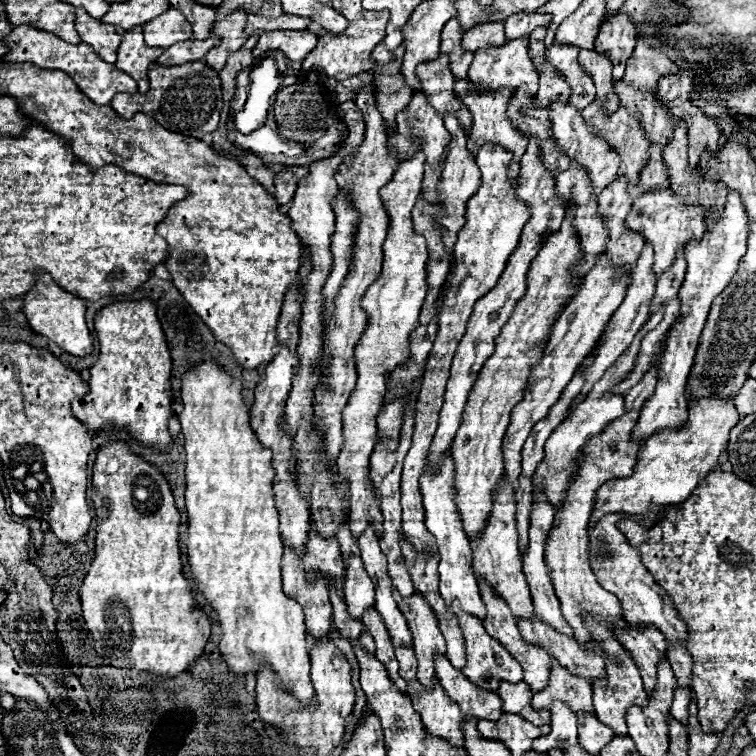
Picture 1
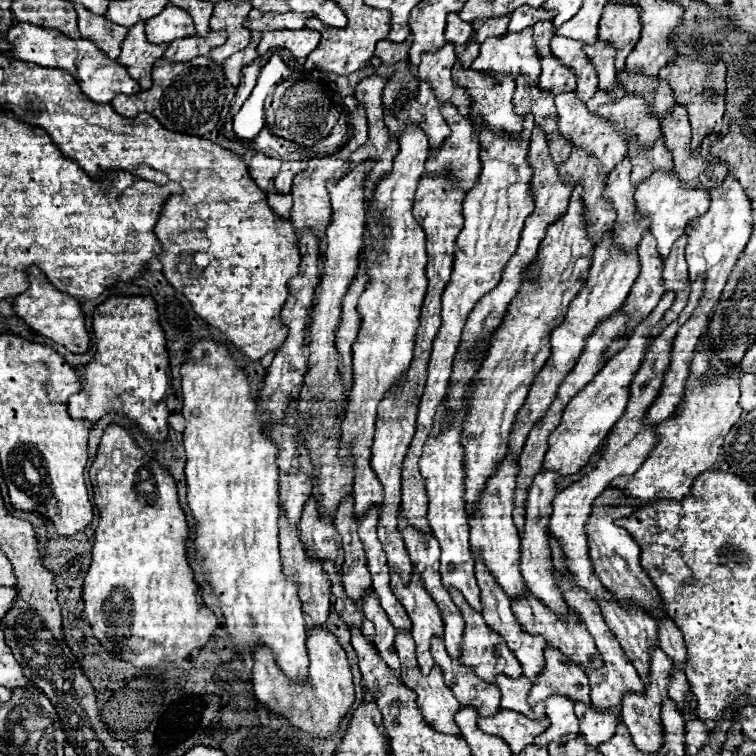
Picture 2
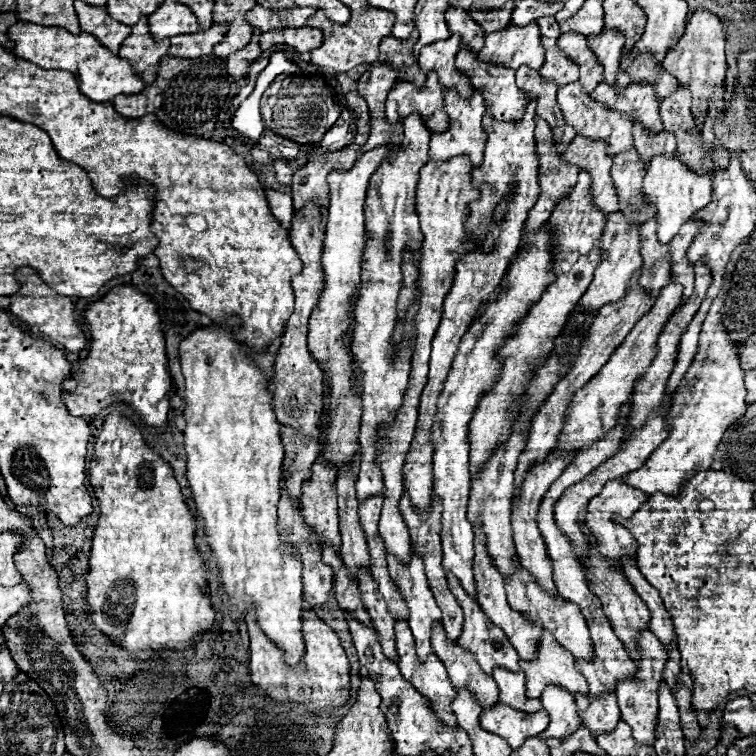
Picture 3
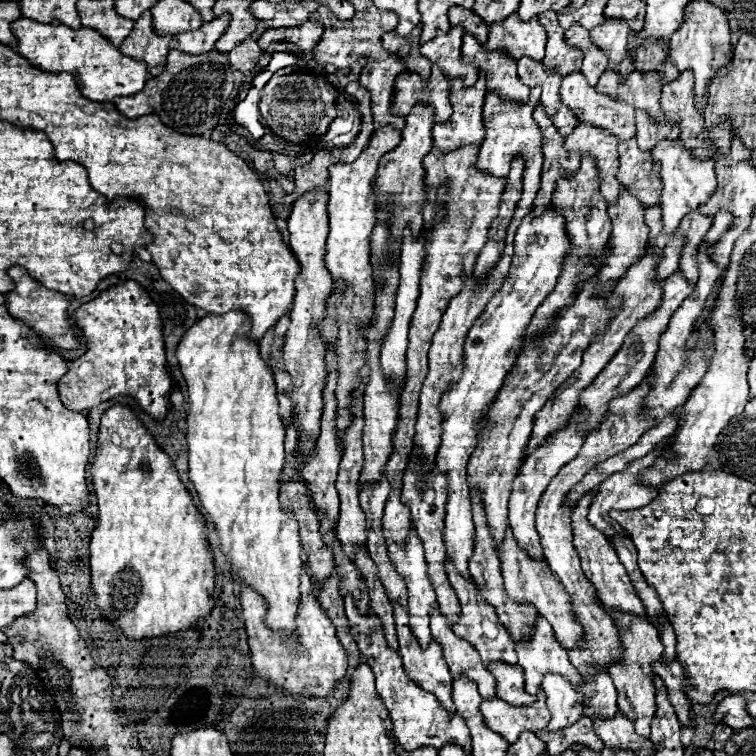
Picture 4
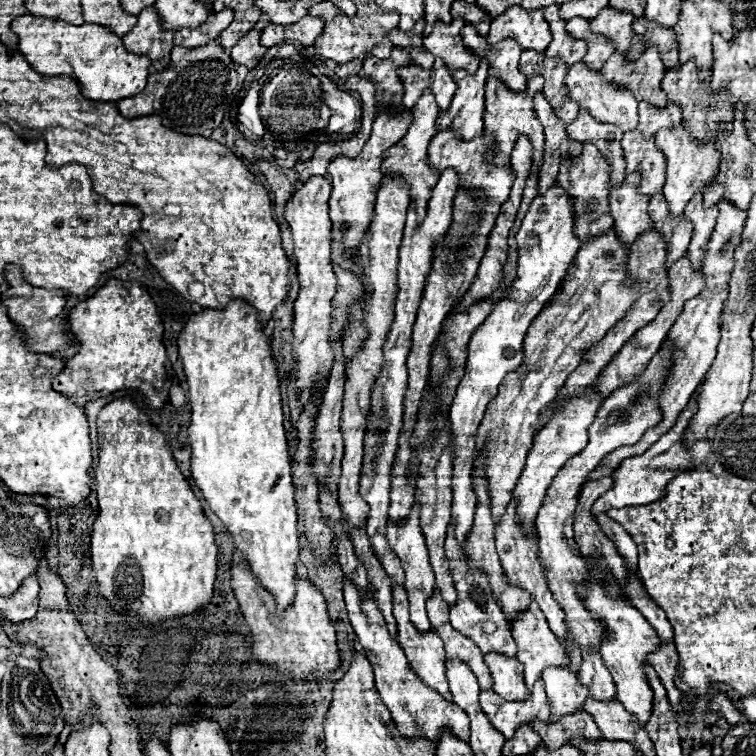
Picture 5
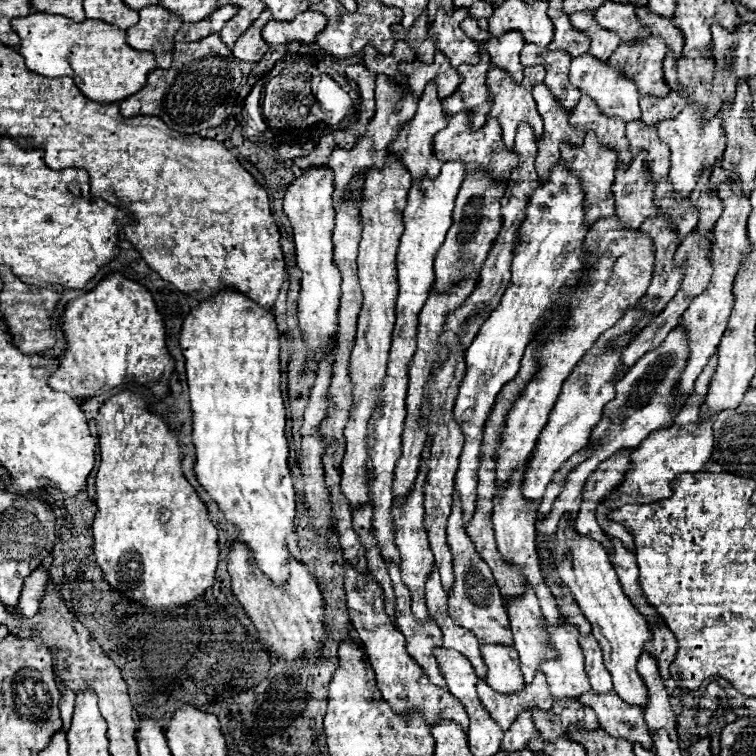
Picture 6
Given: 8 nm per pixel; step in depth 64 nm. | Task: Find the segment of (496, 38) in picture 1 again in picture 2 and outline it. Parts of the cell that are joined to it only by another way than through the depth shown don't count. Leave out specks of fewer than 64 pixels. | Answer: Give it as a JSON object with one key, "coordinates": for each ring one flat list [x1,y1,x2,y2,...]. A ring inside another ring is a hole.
{"coordinates":[[508,16,504,18,478,18,474,24,474,40,484,42,488,36,502,36,508,30]]}

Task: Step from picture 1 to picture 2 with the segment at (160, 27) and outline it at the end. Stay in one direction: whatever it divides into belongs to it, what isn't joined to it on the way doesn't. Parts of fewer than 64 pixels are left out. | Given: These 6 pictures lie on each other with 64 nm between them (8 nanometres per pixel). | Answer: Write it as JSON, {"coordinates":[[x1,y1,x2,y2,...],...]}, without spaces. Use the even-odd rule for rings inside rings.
{"coordinates":[[168,4,156,18,150,18,146,22,146,36,152,44,164,44,176,38,196,36,196,28,188,12]]}

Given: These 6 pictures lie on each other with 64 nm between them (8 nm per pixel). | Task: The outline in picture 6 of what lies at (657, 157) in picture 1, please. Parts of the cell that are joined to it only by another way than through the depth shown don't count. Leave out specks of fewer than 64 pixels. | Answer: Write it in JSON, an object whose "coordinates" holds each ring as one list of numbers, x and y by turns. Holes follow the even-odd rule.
{"coordinates":[[670,92,664,98,656,98,656,96,640,96,640,108,642,108,642,120,648,124,658,124,664,118,672,118,674,114,678,114,684,108,686,96,684,92]]}

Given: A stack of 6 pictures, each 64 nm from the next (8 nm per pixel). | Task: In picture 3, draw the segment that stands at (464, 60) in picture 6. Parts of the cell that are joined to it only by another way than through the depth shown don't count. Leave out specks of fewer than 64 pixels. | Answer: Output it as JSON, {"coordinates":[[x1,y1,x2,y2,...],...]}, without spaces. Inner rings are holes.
{"coordinates":[[454,34,446,40,428,44,420,50,418,62,420,62,422,70,426,70,426,72,436,70,440,82,444,82,446,88,456,88,462,96,470,96,474,90,472,80,464,72,456,70,456,66,454,66,454,58,456,58,456,52,460,50,460,42,462,42,462,38]]}

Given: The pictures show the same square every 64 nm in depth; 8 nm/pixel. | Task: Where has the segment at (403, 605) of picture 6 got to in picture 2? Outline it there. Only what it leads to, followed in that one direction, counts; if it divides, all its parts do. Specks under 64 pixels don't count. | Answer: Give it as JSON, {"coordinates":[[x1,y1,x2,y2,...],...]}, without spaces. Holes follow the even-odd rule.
{"coordinates":[[398,630,396,632,396,638,394,638,394,646,396,646,396,652,400,656,400,664,402,664,402,670,400,670,400,678,402,682,414,690,418,694,418,704,422,708,422,714,424,718,438,730,438,732,444,732,444,734,460,734,460,728,456,726,454,722,454,714,458,710,458,700,456,696,452,694,452,690,448,690,448,686,444,684,444,674,440,670,440,666,432,666,430,674,422,674,418,662,416,662,416,654,414,654,414,642,412,642,412,634,408,630]]}

